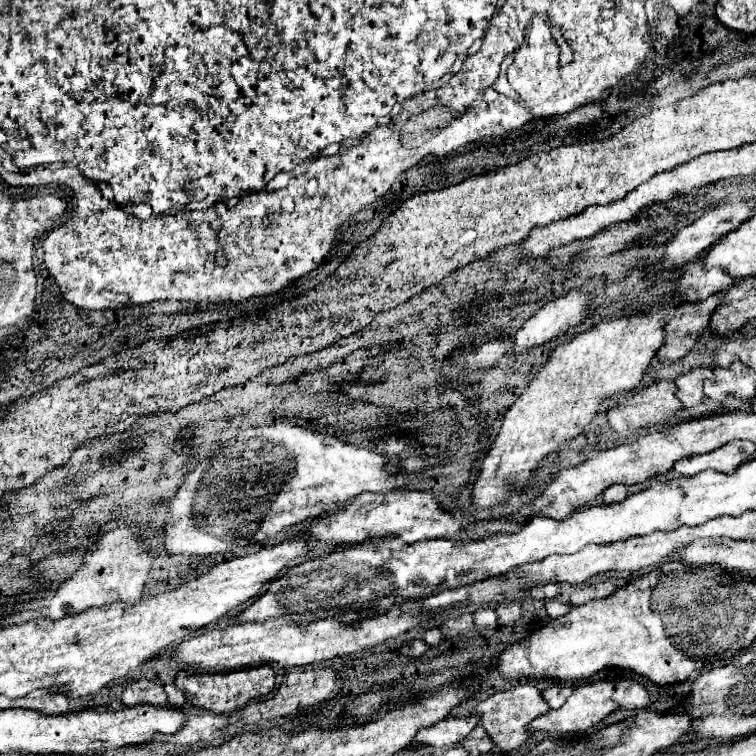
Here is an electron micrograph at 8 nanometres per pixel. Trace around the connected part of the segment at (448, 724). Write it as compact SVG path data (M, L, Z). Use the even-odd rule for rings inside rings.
M477 716L469 718L445 718L435 726L421 728L411 742L415 744L425 744L425 746L435 746L435 748L445 748L459 744L473 728L477 726Z

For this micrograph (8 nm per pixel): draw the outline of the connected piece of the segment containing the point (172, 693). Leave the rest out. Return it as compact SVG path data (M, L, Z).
M175 684L165 686L165 692L167 692L167 698L169 698L169 704L171 704L171 706L175 706L175 708L183 708L183 704L185 704L185 696L183 696L183 692L181 692Z

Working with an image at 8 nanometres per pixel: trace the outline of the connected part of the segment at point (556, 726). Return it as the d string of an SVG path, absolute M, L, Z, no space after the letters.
M597 680L597 682L581 684L581 686L577 686L573 690L573 694L567 698L567 702L559 710L549 710L547 714L543 714L537 720L533 720L533 724L529 724L529 728L531 730L543 730L543 732L561 732L561 734L589 730L591 726L599 724L603 718L607 718L611 712L615 712L619 708L611 700L613 690L615 690L615 682L613 680Z

